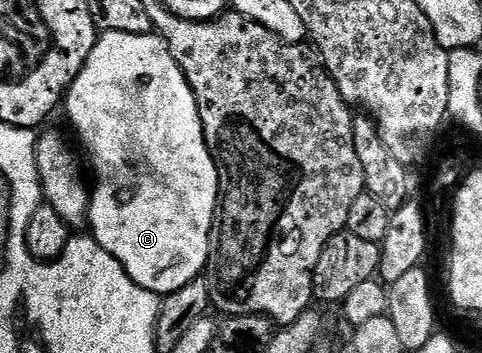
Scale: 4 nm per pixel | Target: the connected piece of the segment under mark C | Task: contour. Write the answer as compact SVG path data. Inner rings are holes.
M126 31L101 32L96 38L94 51L90 51L82 71L78 71L78 75L68 86L62 109L68 112L68 121L72 124L77 139L84 144L84 149L88 152L88 161L96 172L96 185L94 181L90 189L86 218L87 228L92 228L89 229L92 238L106 251L110 251L110 255L114 255L118 263L122 263L126 275L134 279L138 287L151 293L157 295L173 293L201 276L208 268L208 252L213 246L212 223L216 220L216 204L220 201L220 176L204 138L204 128L202 119L198 115L198 103L194 99L194 91L182 75L178 63L174 63L174 55L170 55L168 44L160 38L159 33L153 31L142 35L130 35Z

